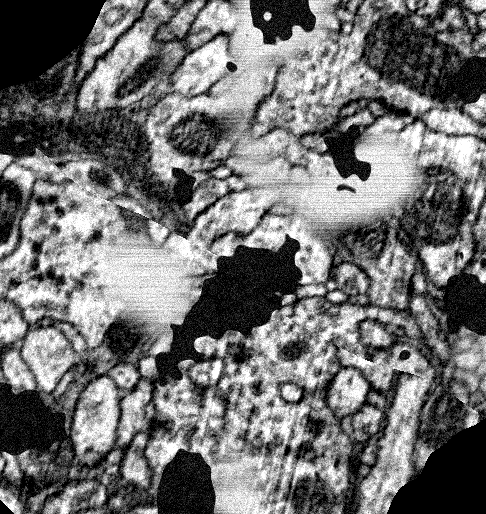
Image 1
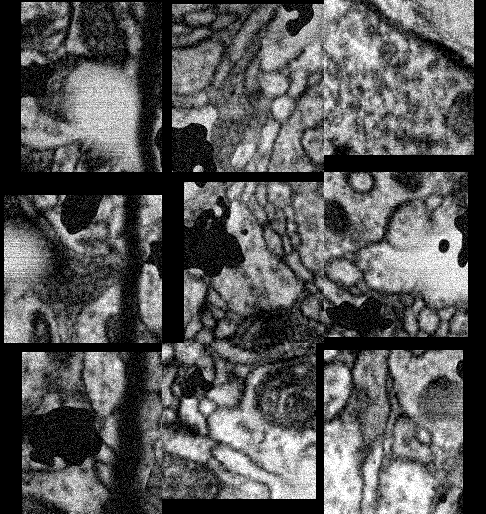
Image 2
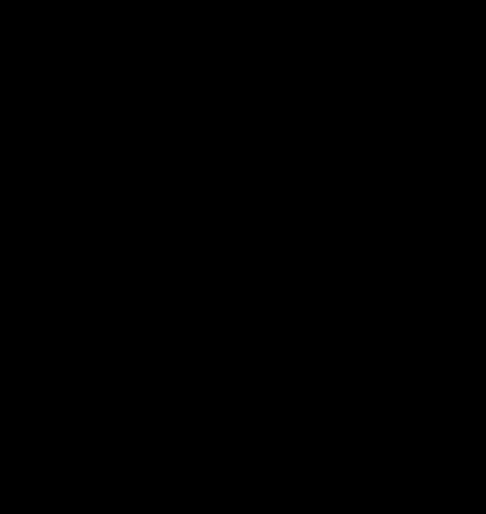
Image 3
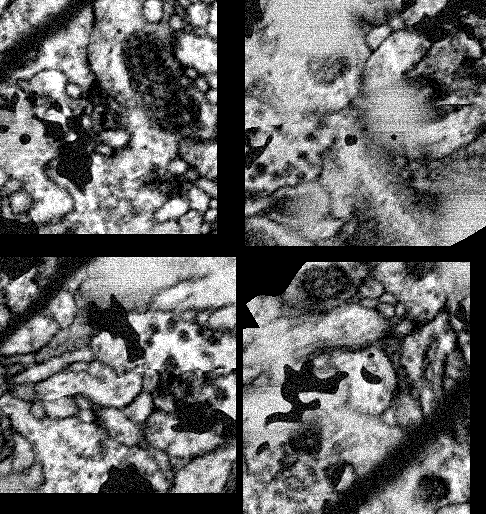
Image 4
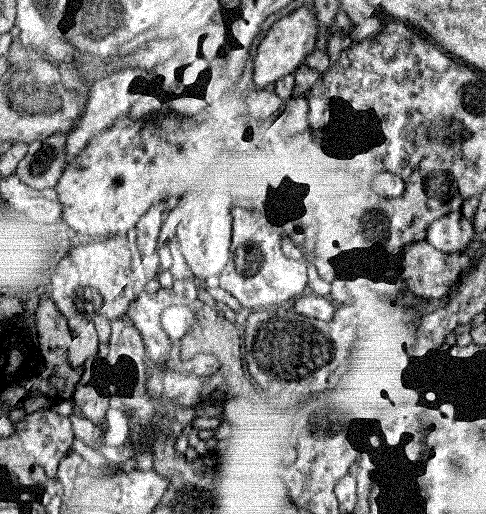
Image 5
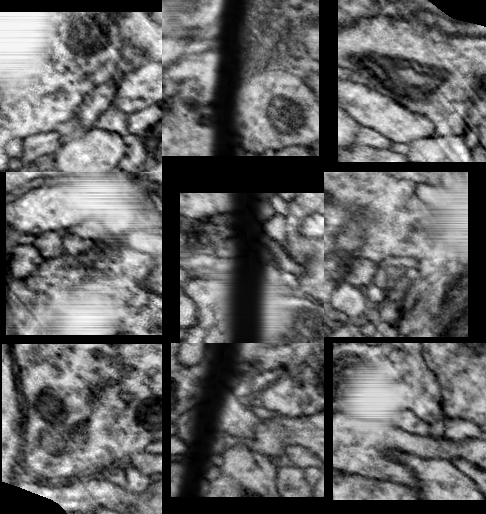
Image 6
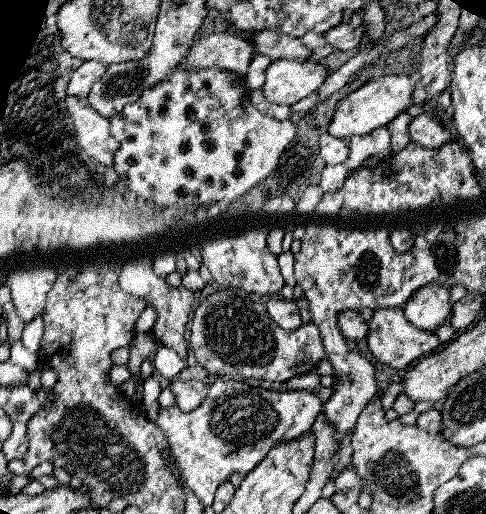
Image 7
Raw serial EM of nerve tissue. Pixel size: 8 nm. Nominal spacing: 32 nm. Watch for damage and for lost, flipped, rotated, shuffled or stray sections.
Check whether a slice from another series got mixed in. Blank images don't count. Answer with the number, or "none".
none

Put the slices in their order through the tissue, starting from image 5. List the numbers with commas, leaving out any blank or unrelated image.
5, 6, 4, 7, 2, 1

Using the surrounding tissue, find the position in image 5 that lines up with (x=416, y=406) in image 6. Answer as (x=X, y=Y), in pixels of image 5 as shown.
(x=327, y=493)

